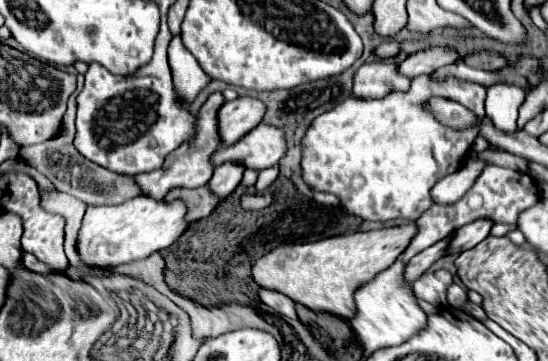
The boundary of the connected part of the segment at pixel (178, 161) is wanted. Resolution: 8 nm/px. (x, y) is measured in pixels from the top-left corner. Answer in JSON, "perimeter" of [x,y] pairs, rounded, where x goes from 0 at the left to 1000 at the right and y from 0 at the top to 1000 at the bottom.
{"perimeter":[[[391,255],[376,288],[369,294],[365,316],[361,316],[361,377],[343,393],[343,399],[332,399],[328,410],[321,410],[310,432],[303,432],[303,449],[296,454],[296,465],[281,471],[281,476],[266,476],[266,482],[252,482],[245,488],[245,499],[255,510],[259,532],[277,543],[277,548],[299,548],[303,532],[318,515],[336,515],[336,521],[361,521],[361,515],[372,515],[380,510],[380,499],[387,493],[387,476],[391,476],[391,460],[383,449],[383,427],[391,427],[391,416],[401,410],[401,382],[398,382],[398,305],[405,294],[409,266],[401,255]]]}

